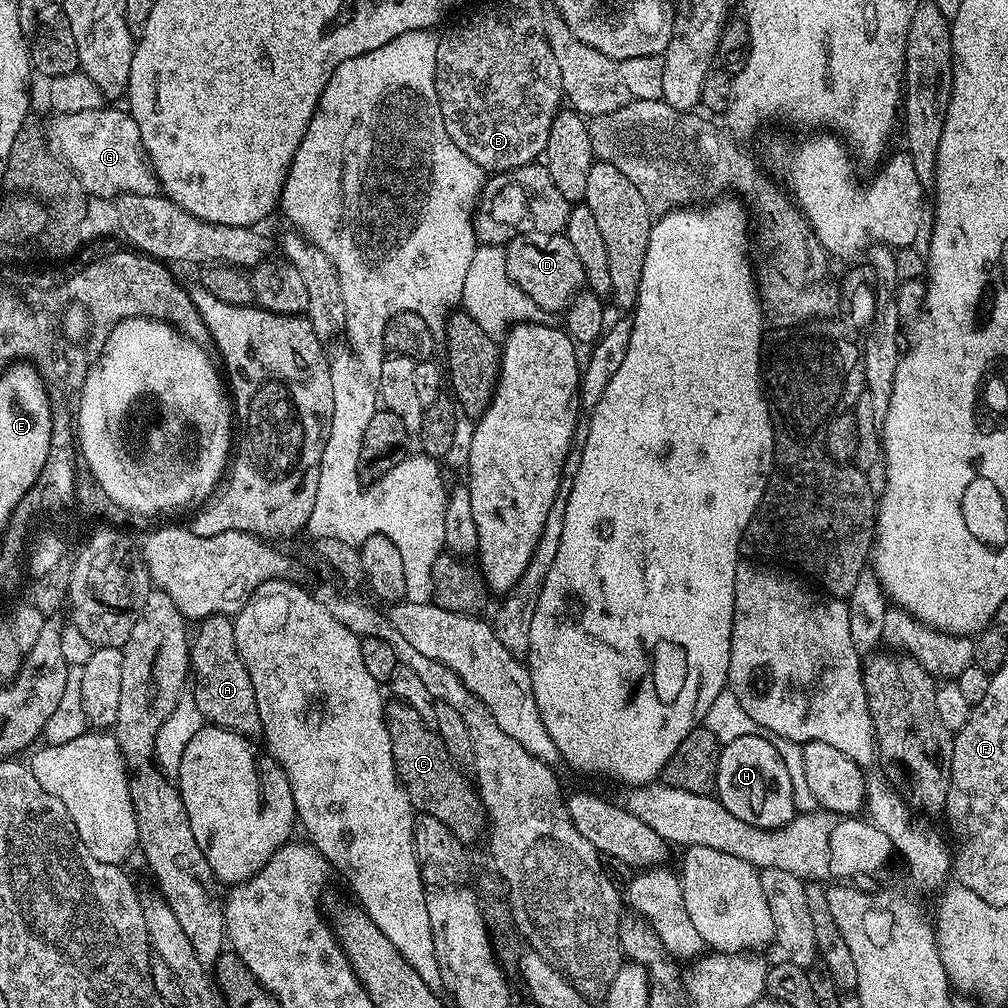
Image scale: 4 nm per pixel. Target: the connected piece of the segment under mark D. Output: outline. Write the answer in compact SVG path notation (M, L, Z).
M525 232L513 236L504 248L508 277L546 314L563 313L576 295L585 287L582 262L567 235Z

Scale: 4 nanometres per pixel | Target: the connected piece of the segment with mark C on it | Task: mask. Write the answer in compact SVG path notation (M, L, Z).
M393 703L385 707L384 721L390 734L396 773L413 809L430 818L438 818L438 822L442 822L442 826L446 826L454 838L466 846L472 846L486 832L484 804L473 781L460 773L463 771L452 761L452 756L446 754L446 746L442 746L442 738L436 733L435 727L429 727L418 710L408 703Z

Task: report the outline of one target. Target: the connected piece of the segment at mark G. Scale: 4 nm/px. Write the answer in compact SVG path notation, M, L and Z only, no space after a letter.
M105 106L98 110L84 110L82 114L56 114L51 118L52 121L47 121L46 135L48 137L48 146L64 161L65 164L71 168L72 173L82 182L85 192L89 197L96 198L96 196L109 196L109 198L115 198L125 192L133 192L134 194L142 194L143 196L155 196L161 191L159 180L156 179L155 172L152 171L152 165L148 162L148 156L144 153L144 147L142 146L142 134L138 130L138 122L134 122L132 113L125 110L120 106Z

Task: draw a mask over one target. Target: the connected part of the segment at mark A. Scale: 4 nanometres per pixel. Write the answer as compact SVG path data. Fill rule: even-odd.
M207 616L195 625L190 636L190 680L196 683L190 688L190 693L197 703L205 721L211 727L225 728L249 738L259 737L262 733L262 718L258 714L254 682L250 682L250 674L240 657L236 645L236 625L226 616Z

